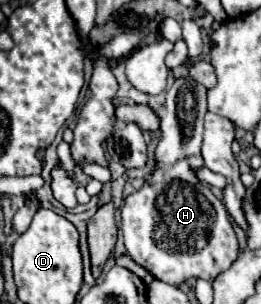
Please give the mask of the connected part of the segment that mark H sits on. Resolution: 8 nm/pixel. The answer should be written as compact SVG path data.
M188 77L176 79L166 95L166 111L154 151L156 167L144 185L124 199L120 209L126 253L156 279L174 287L190 277L212 281L238 257L238 239L224 203L196 175L198 167L204 165L200 149L206 111L206 89Z

